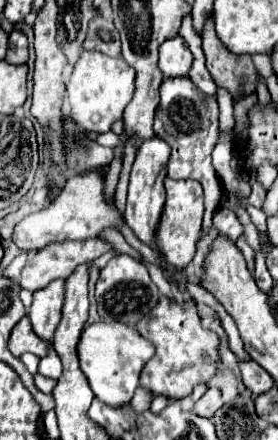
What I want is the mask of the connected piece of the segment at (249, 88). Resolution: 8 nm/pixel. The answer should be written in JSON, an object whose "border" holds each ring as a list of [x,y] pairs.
{"border":[[[212,17],[210,21],[206,21],[202,31],[202,49],[206,55],[206,67],[214,83],[226,89],[234,101],[256,93],[256,83],[260,75],[252,63],[252,57],[250,55],[238,57],[230,53],[222,45],[222,41],[218,41],[218,35],[214,33]]]}

